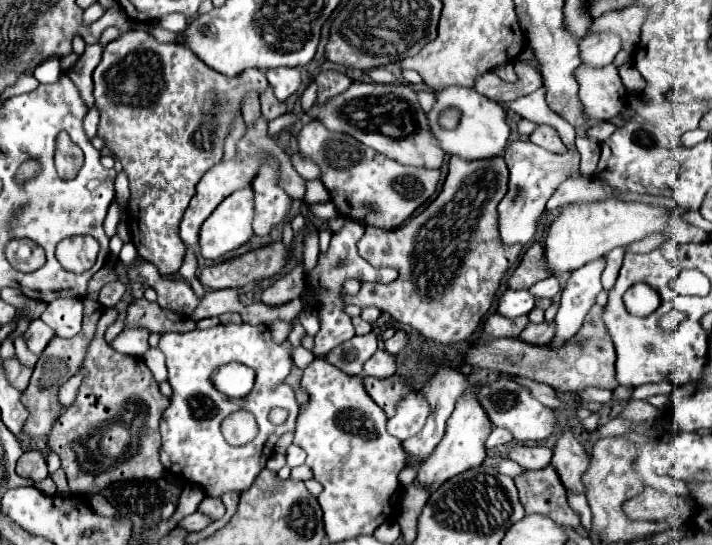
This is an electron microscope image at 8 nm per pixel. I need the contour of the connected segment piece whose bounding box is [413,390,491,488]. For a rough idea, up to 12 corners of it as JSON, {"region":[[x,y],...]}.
{"region":[[465,390],[413,484],[481,466],[491,422]]}

